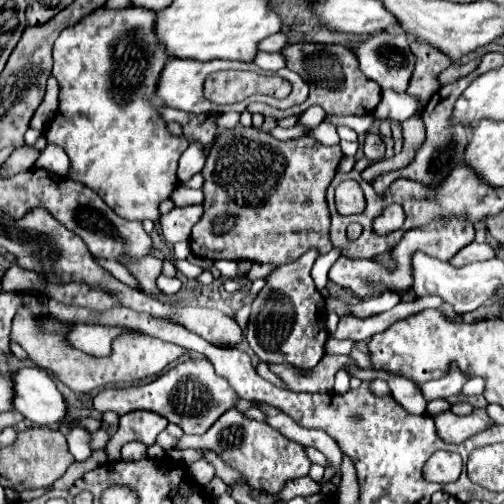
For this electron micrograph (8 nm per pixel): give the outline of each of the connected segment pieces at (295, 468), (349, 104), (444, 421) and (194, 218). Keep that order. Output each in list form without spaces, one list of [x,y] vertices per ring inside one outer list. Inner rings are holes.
[[[238,409],[226,411],[202,437],[182,435],[180,443],[172,449],[196,449],[196,447],[206,447],[218,453],[230,467],[234,467],[246,477],[250,487],[264,493],[278,493],[286,485],[286,481],[308,475],[312,465],[312,461],[306,455],[306,449],[300,443],[286,439],[282,433],[278,433],[264,421],[246,419]]]
[[[298,43],[282,49],[286,57],[286,67],[302,75],[302,79],[310,87],[310,95],[304,103],[304,109],[310,105],[320,105],[328,115],[368,115],[380,103],[380,87],[372,83],[358,67],[356,55],[342,45],[320,45],[320,43]],[[332,55],[340,69],[332,67],[328,61]]]
[[[474,409],[470,415],[460,417],[452,411],[444,411],[444,415],[436,415],[436,431],[446,443],[462,443],[464,439],[472,437],[474,433],[480,433],[494,425],[494,421],[488,417],[486,409]]]
[[[200,205],[174,207],[170,213],[160,217],[160,227],[162,227],[164,239],[170,241],[170,243],[188,241],[188,235],[192,231],[192,227],[198,223],[200,215],[202,215]]]

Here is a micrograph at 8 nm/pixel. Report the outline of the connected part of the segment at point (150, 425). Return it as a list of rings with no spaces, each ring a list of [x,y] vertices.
[[[130,411],[120,417],[118,431],[110,437],[106,445],[106,455],[110,461],[120,461],[120,449],[122,445],[130,441],[140,441],[146,445],[152,445],[156,441],[156,435],[164,431],[168,425],[168,419],[162,415],[156,415],[152,411]]]

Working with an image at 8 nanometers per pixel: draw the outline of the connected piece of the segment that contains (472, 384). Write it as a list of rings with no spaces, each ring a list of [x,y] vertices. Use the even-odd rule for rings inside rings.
[[[480,377],[470,379],[470,381],[464,385],[464,389],[462,389],[464,395],[478,395],[478,393],[482,393],[482,391],[484,391],[484,379],[480,379]]]

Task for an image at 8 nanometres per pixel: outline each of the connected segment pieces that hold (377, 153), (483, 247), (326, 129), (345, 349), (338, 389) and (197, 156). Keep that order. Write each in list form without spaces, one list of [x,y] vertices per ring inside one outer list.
[[[366,133],[366,139],[364,139],[364,155],[368,159],[380,159],[380,157],[384,157],[384,149],[386,149],[386,145],[384,145],[384,141],[382,141],[380,135]]]
[[[470,243],[466,247],[462,247],[452,259],[450,259],[450,265],[454,267],[462,267],[462,265],[468,265],[468,263],[476,263],[476,261],[486,261],[486,259],[492,259],[494,257],[494,249],[486,243]]]
[[[322,121],[316,129],[312,129],[312,135],[310,137],[314,137],[314,139],[320,139],[322,143],[338,143],[340,141],[340,137],[338,137],[338,133],[336,133],[336,125],[332,125],[332,123],[328,123],[328,121]]]
[[[328,339],[326,343],[326,353],[334,353],[334,355],[350,355],[354,341],[334,341]]]
[[[339,370],[335,375],[334,392],[339,395],[344,395],[350,390],[350,377],[342,370]]]
[[[192,141],[188,145],[188,149],[182,153],[180,157],[180,165],[178,165],[178,181],[184,183],[188,181],[192,175],[200,173],[206,161],[206,153],[204,153],[204,145],[198,141]]]

